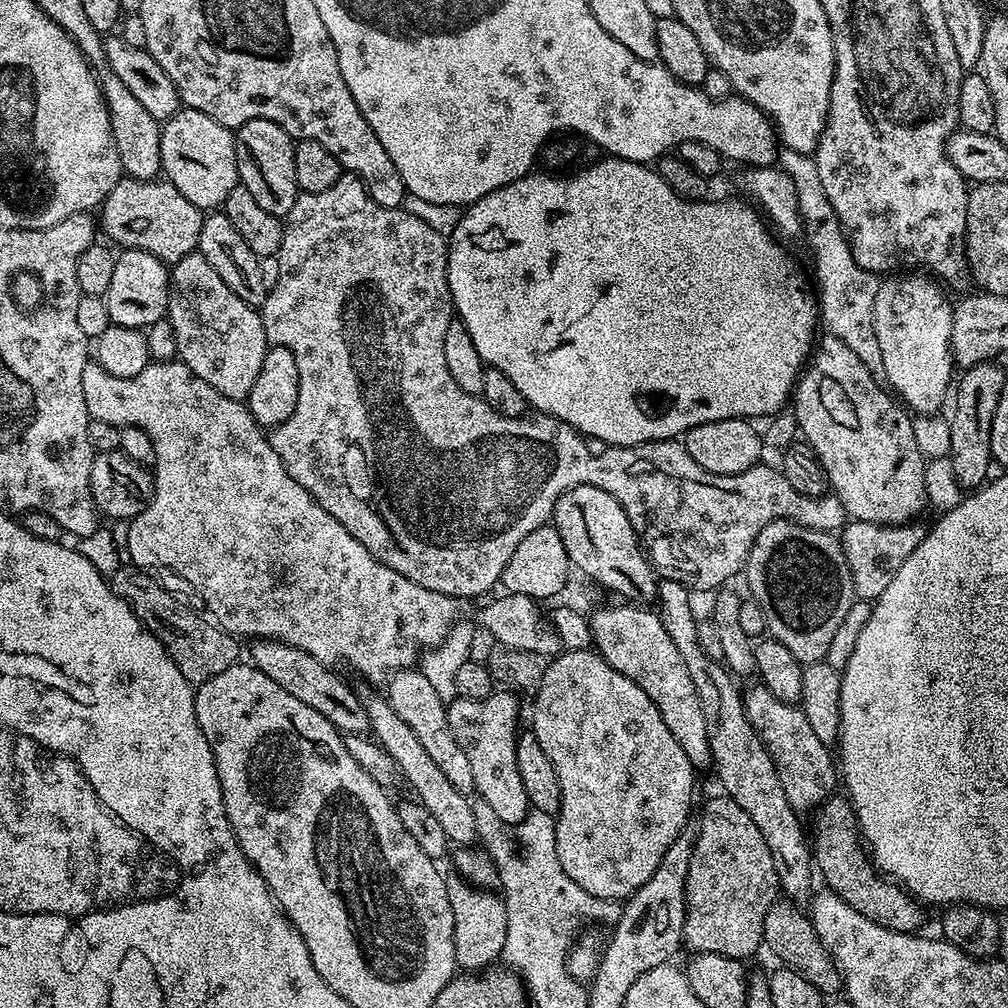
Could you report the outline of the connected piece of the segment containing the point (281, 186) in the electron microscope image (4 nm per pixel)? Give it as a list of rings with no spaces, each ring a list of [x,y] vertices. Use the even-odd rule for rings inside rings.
[[[266,118],[251,120],[235,129],[236,157],[238,158],[238,174],[240,184],[250,190],[254,202],[266,210],[266,214],[274,214],[286,218],[294,206],[301,190],[294,178],[294,150],[296,145],[290,134],[282,130],[274,122]]]

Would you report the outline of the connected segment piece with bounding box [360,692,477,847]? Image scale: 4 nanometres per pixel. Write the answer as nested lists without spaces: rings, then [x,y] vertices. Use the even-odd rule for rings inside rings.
[[[363,693],[360,696],[362,706],[366,710],[368,727],[371,735],[376,735],[378,743],[384,747],[386,755],[398,766],[409,786],[414,790],[413,795],[417,798],[426,810],[437,819],[442,825],[449,843],[459,847],[473,845],[477,839],[477,822],[468,802],[468,796],[456,790],[446,775],[435,764],[430,755],[426,752],[420,740],[414,734],[414,730],[405,722],[400,720],[398,714],[394,712],[393,706],[388,701],[387,696],[374,693]]]

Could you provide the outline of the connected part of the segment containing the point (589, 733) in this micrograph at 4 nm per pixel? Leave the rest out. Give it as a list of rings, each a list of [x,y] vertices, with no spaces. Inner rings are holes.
[[[588,648],[564,650],[561,651],[559,656],[549,659],[548,669],[542,678],[540,687],[534,693],[534,699],[536,701],[532,704],[532,724],[530,724],[530,730],[538,738],[538,746],[542,746],[542,750],[546,750],[546,758],[550,758],[550,762],[554,762],[554,774],[558,774],[558,786],[562,790],[560,811],[556,816],[558,862],[562,862],[562,870],[566,870],[566,874],[570,874],[570,878],[574,882],[578,882],[578,886],[582,886],[582,890],[586,890],[586,894],[597,896],[603,900],[619,900],[623,902],[628,897],[633,896],[642,886],[646,886],[646,882],[650,882],[650,874],[654,874],[654,870],[658,870],[658,862],[662,862],[662,854],[666,854],[666,850],[670,850],[670,846],[674,846],[674,838],[678,838],[689,827],[688,815],[692,812],[692,787],[696,784],[697,773],[693,769],[690,758],[686,758],[686,754],[682,754],[682,746],[678,746],[678,742],[674,742],[674,734],[670,734],[670,730],[666,730],[666,722],[662,722],[662,714],[658,714],[658,706],[654,706],[654,702],[650,702],[650,698],[646,698],[646,690],[642,690],[642,686],[630,682],[630,678],[626,678],[626,674],[618,674],[618,670],[614,670],[614,666],[610,666],[608,662],[601,658],[599,652],[595,650],[589,650]]]

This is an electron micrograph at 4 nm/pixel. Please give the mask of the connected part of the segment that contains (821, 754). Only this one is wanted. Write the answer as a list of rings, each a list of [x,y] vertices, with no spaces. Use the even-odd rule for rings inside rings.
[[[753,683],[753,688],[744,688],[744,709],[746,718],[750,718],[750,726],[762,738],[774,766],[778,770],[778,778],[782,782],[782,790],[786,790],[786,798],[797,813],[811,813],[820,807],[838,788],[838,768],[829,745],[823,744],[814,734],[804,711],[796,704],[782,702],[782,698],[774,698],[770,690],[762,683]]]

